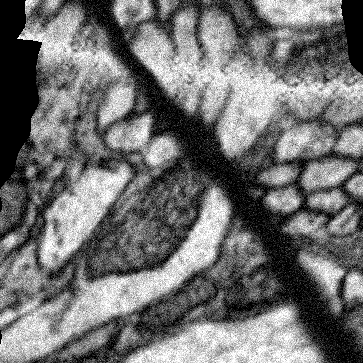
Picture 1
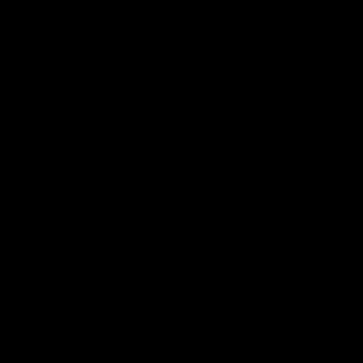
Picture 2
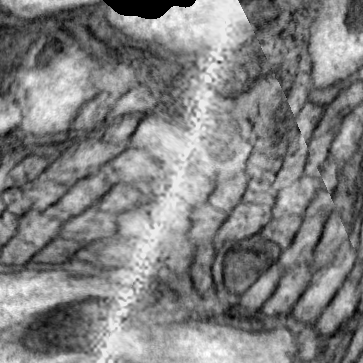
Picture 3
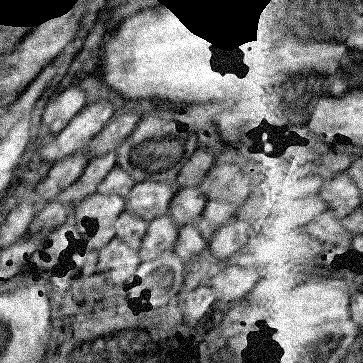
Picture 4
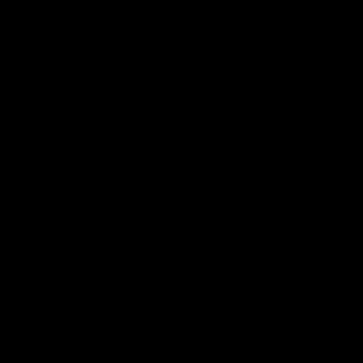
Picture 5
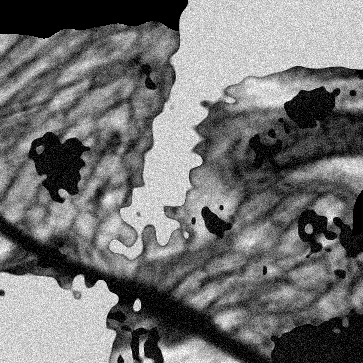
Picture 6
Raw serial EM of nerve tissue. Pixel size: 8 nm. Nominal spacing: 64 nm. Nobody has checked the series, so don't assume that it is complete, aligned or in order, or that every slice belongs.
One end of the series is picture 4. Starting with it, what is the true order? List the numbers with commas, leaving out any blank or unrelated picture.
4, 3, 6, 1

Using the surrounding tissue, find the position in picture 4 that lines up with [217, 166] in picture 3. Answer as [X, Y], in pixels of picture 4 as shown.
[171, 259]

